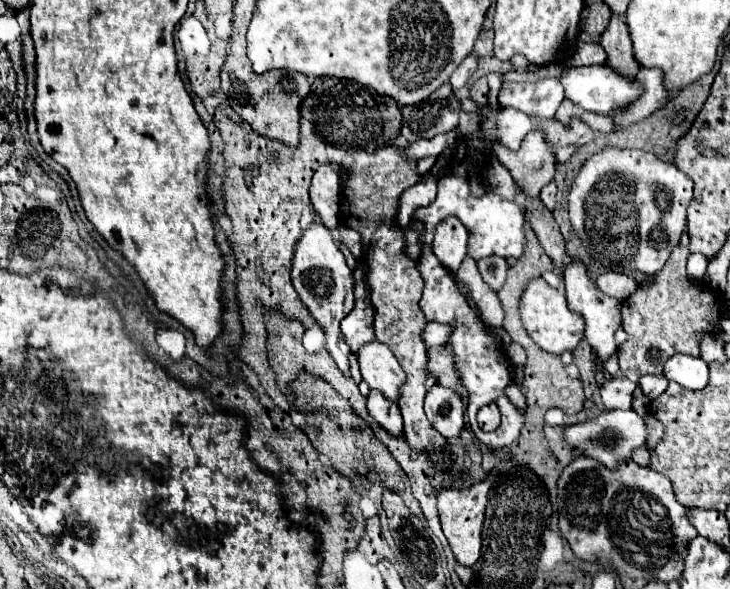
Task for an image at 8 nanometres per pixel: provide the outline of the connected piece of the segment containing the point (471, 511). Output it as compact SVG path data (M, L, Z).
M484 480L470 488L462 488L462 490L448 488L438 494L438 514L440 514L444 536L448 538L448 544L462 566L474 566L474 562L480 558L482 524L484 524L484 508L488 502L488 490L490 490L490 480Z

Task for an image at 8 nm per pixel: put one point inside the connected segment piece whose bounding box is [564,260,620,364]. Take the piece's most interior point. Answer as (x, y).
(601, 314)

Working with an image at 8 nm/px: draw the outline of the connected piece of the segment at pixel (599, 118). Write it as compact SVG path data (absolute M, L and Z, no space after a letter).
M582 112L580 114L580 120L584 124L588 124L592 130L600 130L600 132L614 132L614 124L610 120L610 116L604 116L604 114L594 114L594 112Z

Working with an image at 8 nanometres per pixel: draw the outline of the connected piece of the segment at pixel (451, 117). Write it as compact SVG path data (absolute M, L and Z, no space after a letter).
M450 84L440 86L428 100L414 106L402 106L402 136L408 142L434 138L458 126L460 102L452 96Z

